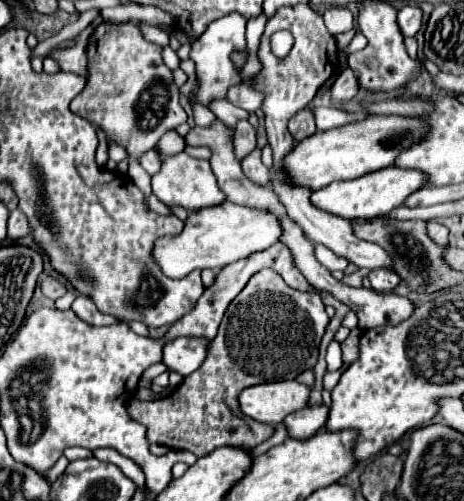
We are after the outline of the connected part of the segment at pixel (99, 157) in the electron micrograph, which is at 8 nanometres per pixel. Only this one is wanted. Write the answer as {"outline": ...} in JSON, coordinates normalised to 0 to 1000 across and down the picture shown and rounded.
{"outline":[[[207,257],[207,265],[213,279],[213,291],[207,301],[207,323],[213,333],[224,335],[231,327],[231,321],[235,317],[231,307],[231,281],[228,281],[228,269],[220,259]]]}

